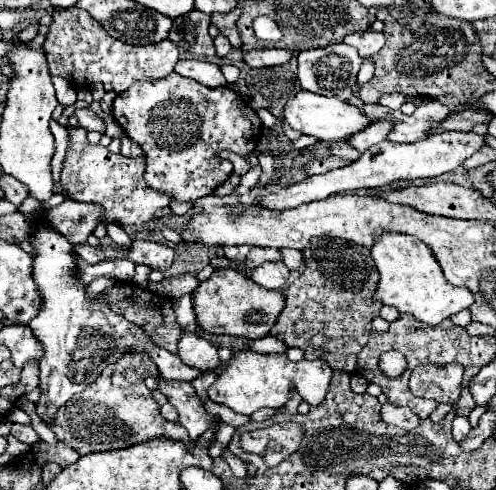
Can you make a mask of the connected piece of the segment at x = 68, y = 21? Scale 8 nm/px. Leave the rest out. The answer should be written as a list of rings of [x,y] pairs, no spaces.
[[[73,6],[53,12],[53,22],[45,40],[49,70],[53,76],[63,76],[73,88],[91,88],[93,84],[109,82],[117,94],[125,92],[135,80],[161,78],[173,72],[179,50],[171,40],[147,46],[133,46],[109,36],[99,22],[85,10]]]

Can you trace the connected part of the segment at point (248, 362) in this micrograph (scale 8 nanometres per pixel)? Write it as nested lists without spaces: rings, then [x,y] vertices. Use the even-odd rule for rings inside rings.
[[[241,352],[231,360],[229,368],[217,378],[217,382],[209,388],[209,398],[217,404],[225,404],[239,414],[251,416],[261,408],[281,408],[287,404],[291,388],[297,388],[301,398],[317,406],[323,402],[329,382],[333,376],[333,368],[323,360],[299,360],[291,362],[285,354],[257,354],[257,352]]]

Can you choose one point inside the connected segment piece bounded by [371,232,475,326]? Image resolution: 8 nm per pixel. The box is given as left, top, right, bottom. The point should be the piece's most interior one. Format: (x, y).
(411, 280)

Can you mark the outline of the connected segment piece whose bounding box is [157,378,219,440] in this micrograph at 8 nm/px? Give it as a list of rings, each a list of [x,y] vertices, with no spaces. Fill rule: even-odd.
[[[163,378],[159,380],[159,390],[169,398],[173,406],[179,410],[179,422],[187,428],[191,440],[201,438],[207,432],[207,424],[219,422],[217,416],[211,416],[205,412],[203,402],[195,394],[193,386],[187,382],[167,382]]]

